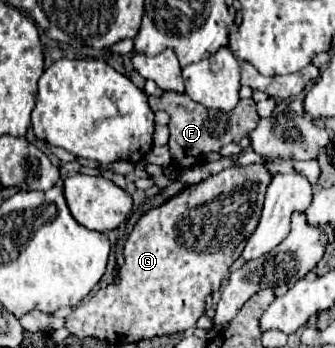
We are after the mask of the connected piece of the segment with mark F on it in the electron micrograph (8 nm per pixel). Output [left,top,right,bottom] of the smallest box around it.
[147,92,259,170]

